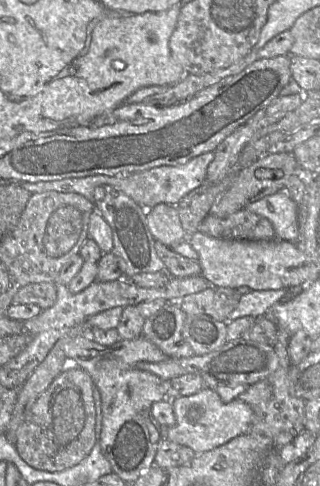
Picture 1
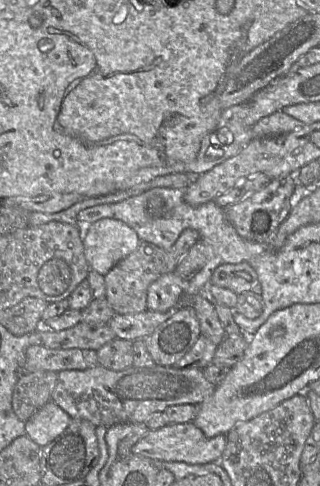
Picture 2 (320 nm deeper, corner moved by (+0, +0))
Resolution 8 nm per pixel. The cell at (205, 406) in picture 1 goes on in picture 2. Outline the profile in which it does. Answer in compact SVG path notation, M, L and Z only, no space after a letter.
M193 422L183 424L166 424L156 430L148 430L132 447L132 453L161 463L180 461L189 464L219 462L226 444L226 435L220 434L207 438Z

